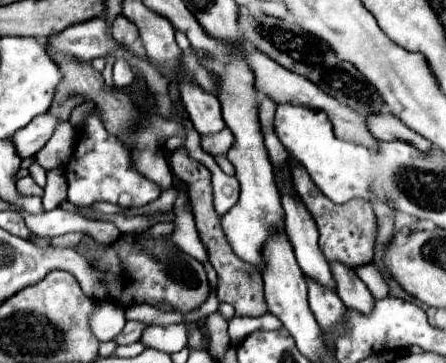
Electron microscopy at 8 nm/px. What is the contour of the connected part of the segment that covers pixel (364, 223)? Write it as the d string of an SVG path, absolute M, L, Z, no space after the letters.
M289 159L291 163L291 181L297 189L303 205L313 215L317 229L319 229L319 247L327 261L343 261L347 267L359 267L367 265L373 259L373 247L375 247L375 213L369 201L365 199L351 199L343 205L335 205L331 199L327 199L317 185L311 181L311 177L305 173L305 169Z

